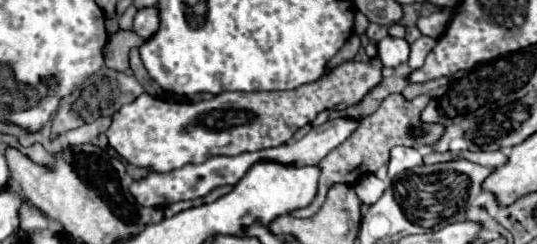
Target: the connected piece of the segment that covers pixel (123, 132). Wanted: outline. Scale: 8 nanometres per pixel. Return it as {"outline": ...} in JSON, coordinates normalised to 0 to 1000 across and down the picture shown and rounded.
{"outline":[[[695,242],[687,258],[646,250],[609,291],[594,332],[542,373],[415,373],[371,422],[318,422],[266,381],[210,471],[199,570],[236,668],[289,709],[311,709],[348,668],[385,660],[400,635],[445,635],[527,594],[553,529],[579,504],[590,463],[624,430],[657,430],[672,414],[706,324],[709,250]]]}

